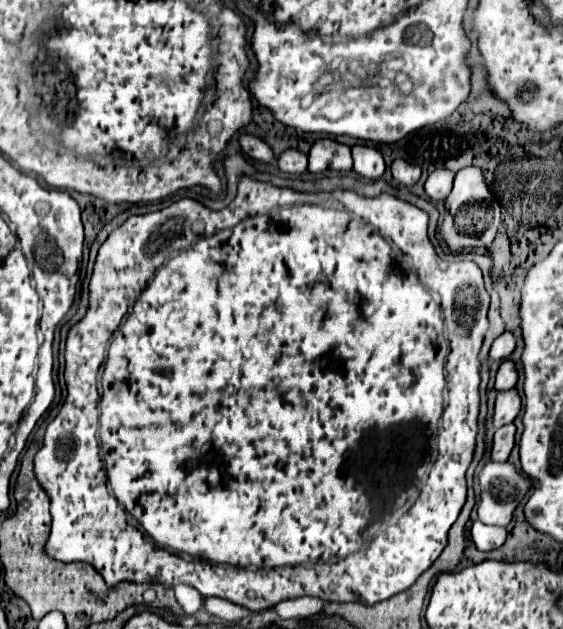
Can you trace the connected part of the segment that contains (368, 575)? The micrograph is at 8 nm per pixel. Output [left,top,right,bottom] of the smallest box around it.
[35,174,489,612]

